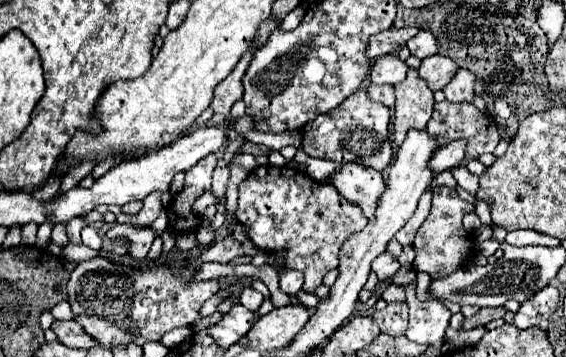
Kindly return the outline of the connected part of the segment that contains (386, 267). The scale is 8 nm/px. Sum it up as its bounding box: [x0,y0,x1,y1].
[372,251,400,281]

